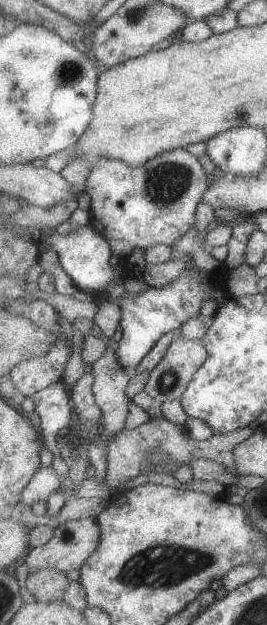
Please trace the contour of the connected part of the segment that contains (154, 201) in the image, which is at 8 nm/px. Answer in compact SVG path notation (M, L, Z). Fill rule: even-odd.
M185 149L168 151L140 168L102 159L86 183L86 195L92 200L89 218L93 228L108 238L120 260L135 248L145 251L157 244L172 246L198 224L198 208L211 181L201 160Z

